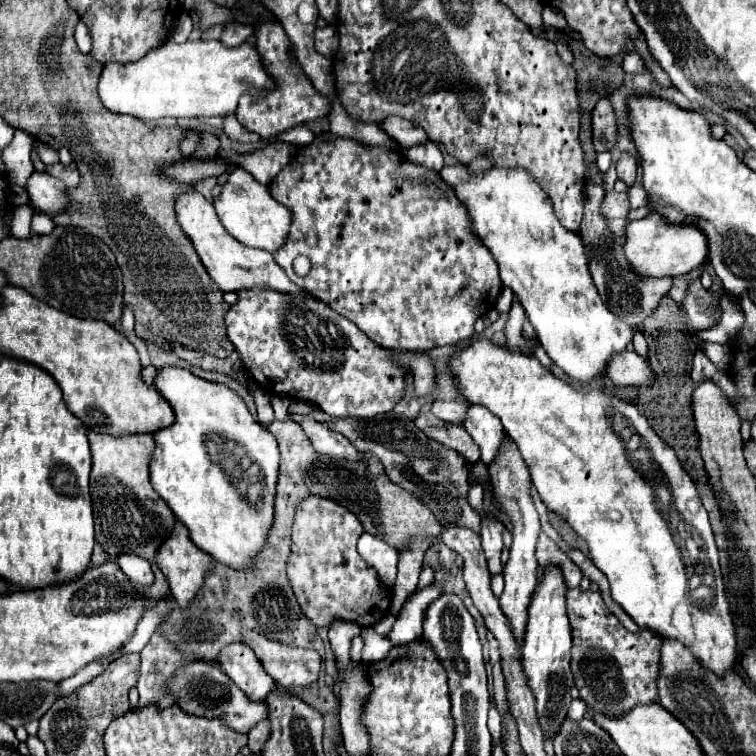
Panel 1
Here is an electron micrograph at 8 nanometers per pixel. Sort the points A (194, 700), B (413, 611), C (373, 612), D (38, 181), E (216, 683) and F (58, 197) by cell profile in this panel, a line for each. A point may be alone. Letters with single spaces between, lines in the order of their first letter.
A E
B
C
D F

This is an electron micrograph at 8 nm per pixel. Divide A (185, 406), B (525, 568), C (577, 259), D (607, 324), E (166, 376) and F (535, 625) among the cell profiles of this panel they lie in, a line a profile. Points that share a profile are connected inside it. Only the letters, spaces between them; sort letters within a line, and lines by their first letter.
A E
B
C D
F

